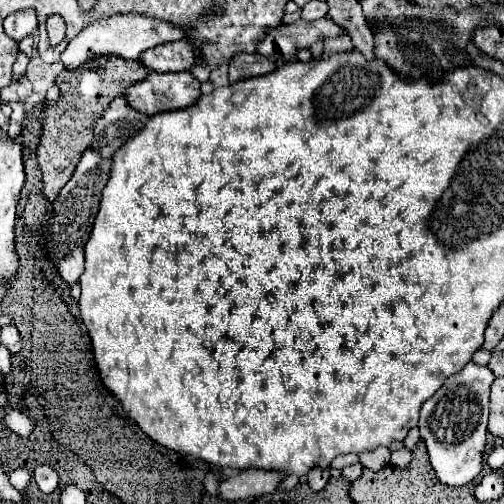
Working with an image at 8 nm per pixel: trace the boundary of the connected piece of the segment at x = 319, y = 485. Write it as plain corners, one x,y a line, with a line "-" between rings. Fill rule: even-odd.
314,468
307,475
309,486
315,491
321,491
331,478
330,469

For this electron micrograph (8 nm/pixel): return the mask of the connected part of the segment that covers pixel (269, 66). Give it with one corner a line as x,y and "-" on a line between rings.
237,54
229,64
229,82
235,84
239,80
257,78
269,74
277,68
277,64
261,54

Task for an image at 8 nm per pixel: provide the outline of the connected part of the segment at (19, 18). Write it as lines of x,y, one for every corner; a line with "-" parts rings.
21,10
5,18
5,34
15,42
21,42
25,36
33,34
35,28
37,28
37,18
33,10

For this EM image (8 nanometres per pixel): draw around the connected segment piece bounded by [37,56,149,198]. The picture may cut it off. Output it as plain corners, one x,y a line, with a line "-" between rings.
99,56
85,62
79,70
63,70
57,76
57,86
61,98
49,106
41,118
43,132
37,146
37,160
43,172
43,194
45,196
59,196
59,190
69,182
81,154
89,148
93,138
93,128
99,116
107,110
111,100
119,94
125,94
129,86
141,82
149,74
137,60
123,60
117,56

